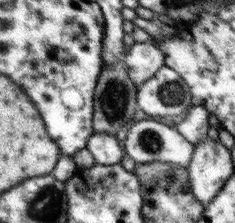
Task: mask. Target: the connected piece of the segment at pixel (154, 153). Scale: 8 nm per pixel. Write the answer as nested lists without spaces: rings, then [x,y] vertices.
[[[143,119],[134,122],[124,140],[125,153],[137,164],[154,161],[172,163],[180,167],[188,166],[195,145],[169,123]]]

